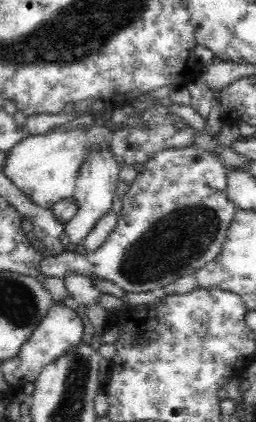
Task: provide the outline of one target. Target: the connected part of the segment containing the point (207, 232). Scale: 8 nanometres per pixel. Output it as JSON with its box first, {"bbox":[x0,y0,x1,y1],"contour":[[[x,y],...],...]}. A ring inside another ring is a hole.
{"bbox":[36,146,237,292],"contour":[[[193,146],[158,152],[151,160],[145,162],[143,170],[123,196],[117,226],[99,250],[85,256],[68,250],[59,256],[41,255],[36,264],[36,273],[44,278],[61,278],[67,271],[77,271],[87,276],[95,274],[103,280],[113,281],[127,292],[155,291],[178,278],[194,276],[197,269],[211,262],[220,253],[227,227],[237,209],[227,194],[227,174],[228,169],[221,162],[221,156],[211,150],[207,152]]]}

